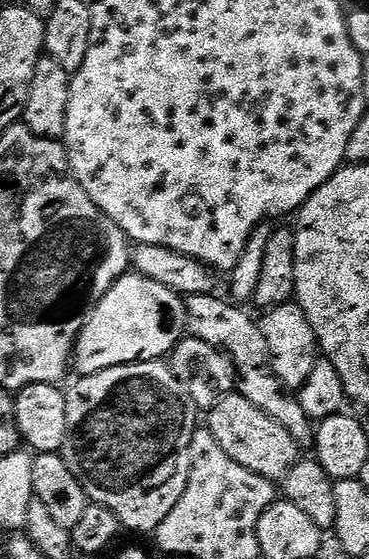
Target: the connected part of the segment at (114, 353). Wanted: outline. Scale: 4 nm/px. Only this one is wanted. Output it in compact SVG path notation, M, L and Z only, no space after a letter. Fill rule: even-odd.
M128 271L115 281L111 290L96 303L90 319L79 333L73 354L74 372L76 369L79 377L88 377L109 367L166 358L175 349L175 344L183 340L188 329L187 302L180 294L165 287L165 283L153 283L153 279Z

